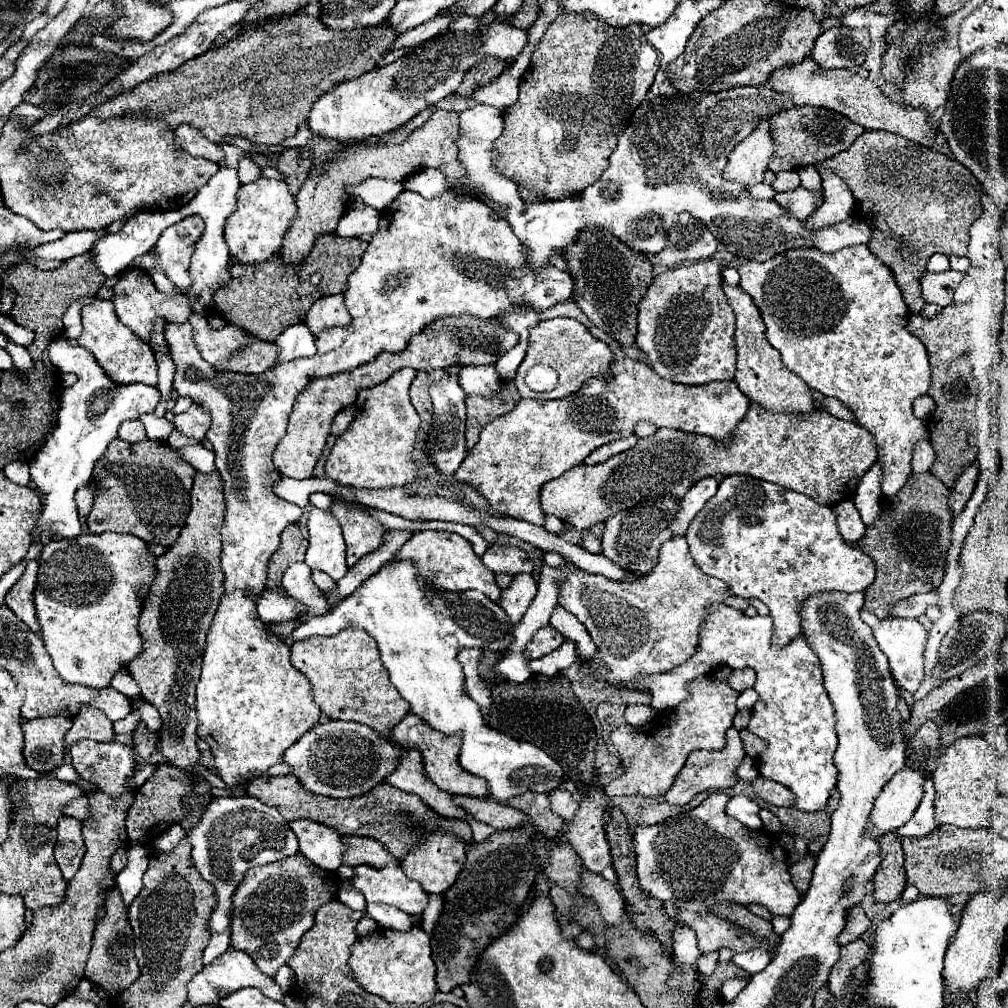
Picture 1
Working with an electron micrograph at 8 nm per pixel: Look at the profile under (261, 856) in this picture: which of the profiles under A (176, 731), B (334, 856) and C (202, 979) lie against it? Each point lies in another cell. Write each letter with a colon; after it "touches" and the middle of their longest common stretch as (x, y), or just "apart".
A: touches (202, 817)
B: touches (294, 835)
C: touches (216, 957)

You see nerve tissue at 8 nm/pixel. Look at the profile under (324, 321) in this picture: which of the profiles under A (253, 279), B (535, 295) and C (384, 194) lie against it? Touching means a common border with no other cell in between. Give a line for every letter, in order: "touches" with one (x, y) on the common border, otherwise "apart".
A: touches (316, 300)
B: touches (339, 326)
C: apart

